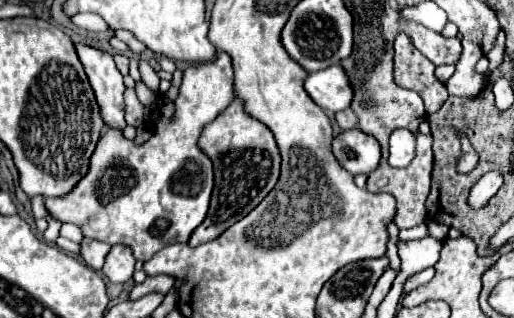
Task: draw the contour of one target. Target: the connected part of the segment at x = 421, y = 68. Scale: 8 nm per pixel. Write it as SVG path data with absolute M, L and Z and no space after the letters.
M403 32L395 40L395 82L403 88L419 92L427 114L437 112L449 98L445 84L435 78L435 66Z

